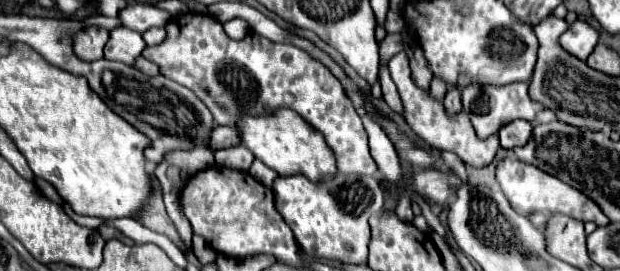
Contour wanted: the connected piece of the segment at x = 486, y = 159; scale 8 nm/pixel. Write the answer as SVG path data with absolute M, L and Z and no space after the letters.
M404 51L396 53L390 63L390 73L392 73L392 81L398 87L398 93L402 97L404 103L404 119L408 121L408 125L418 133L418 137L422 137L430 147L440 149L440 151L452 151L456 153L466 165L472 167L486 167L492 163L496 149L500 147L498 137L492 135L488 139L478 139L478 135L472 129L472 123L468 121L468 117L464 117L464 113L458 113L456 117L448 117L444 113L444 105L436 99L432 99L428 95L428 91L422 91L414 85L412 77L410 77L410 65L408 65L408 55Z

